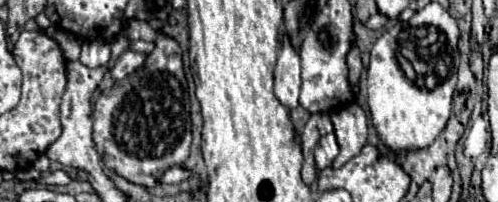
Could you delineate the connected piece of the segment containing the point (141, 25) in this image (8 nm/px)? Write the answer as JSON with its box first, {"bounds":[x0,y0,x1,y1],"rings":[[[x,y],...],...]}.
{"bounds":[94,20,192,186],"rings":[[[128,20],[124,32],[128,32],[128,38],[142,38],[152,40],[156,44],[154,52],[148,54],[142,68],[138,68],[132,76],[126,76],[124,80],[118,80],[108,92],[102,92],[98,98],[98,104],[94,106],[94,144],[98,154],[102,156],[104,164],[112,170],[116,170],[120,176],[128,178],[130,182],[142,184],[142,186],[154,186],[156,180],[148,176],[160,176],[172,166],[182,166],[190,154],[190,142],[192,142],[192,128],[190,128],[190,102],[188,102],[188,84],[182,68],[182,50],[176,40],[166,38],[152,30],[142,20]]]}

